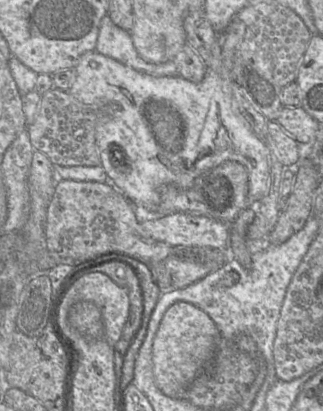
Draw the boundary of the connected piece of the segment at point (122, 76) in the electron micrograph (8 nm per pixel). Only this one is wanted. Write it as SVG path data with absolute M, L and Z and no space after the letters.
M92 50L83 54L76 67L76 76L69 93L79 102L102 111L96 124L96 145L100 165L108 181L133 204L138 222L154 213L160 193L165 186L190 188L201 174L226 161L242 164L248 174L248 207L267 195L270 186L269 150L252 132L248 122L238 113L230 83L208 70L199 83L193 83L180 75L155 77L137 71L119 61Z

